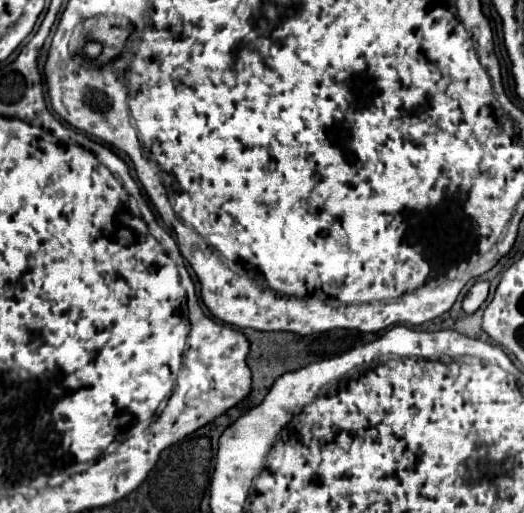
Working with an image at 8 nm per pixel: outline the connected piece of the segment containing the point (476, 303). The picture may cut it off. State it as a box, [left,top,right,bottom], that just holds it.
[463,282,489,314]

